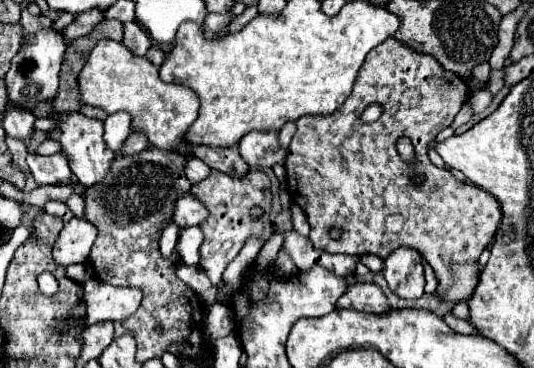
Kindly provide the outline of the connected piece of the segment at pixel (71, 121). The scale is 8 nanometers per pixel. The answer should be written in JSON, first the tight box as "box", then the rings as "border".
{"box":[33,100,115,186],"border":[[[53,100],[49,102],[41,102],[41,106],[33,108],[35,118],[53,118],[59,126],[51,132],[47,132],[47,138],[53,138],[61,144],[61,152],[69,158],[69,168],[71,172],[77,176],[77,180],[83,186],[93,186],[97,182],[101,182],[101,178],[107,176],[111,160],[115,158],[115,154],[105,146],[103,140],[103,122],[95,120],[95,118],[87,118],[81,112],[73,112],[73,114],[49,114],[49,110],[53,108]]]}

